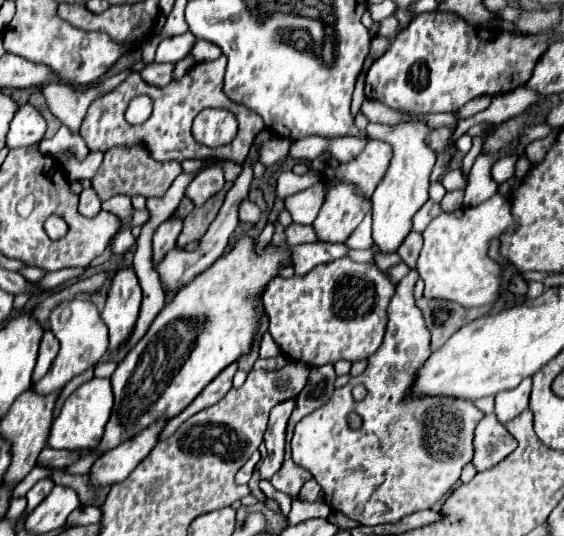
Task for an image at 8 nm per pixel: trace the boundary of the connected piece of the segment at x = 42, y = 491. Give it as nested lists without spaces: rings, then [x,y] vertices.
[[[41,479],[39,483],[35,483],[35,487],[25,495],[27,497],[27,515],[51,493],[51,489],[53,489],[53,483],[49,481],[49,479]]]

